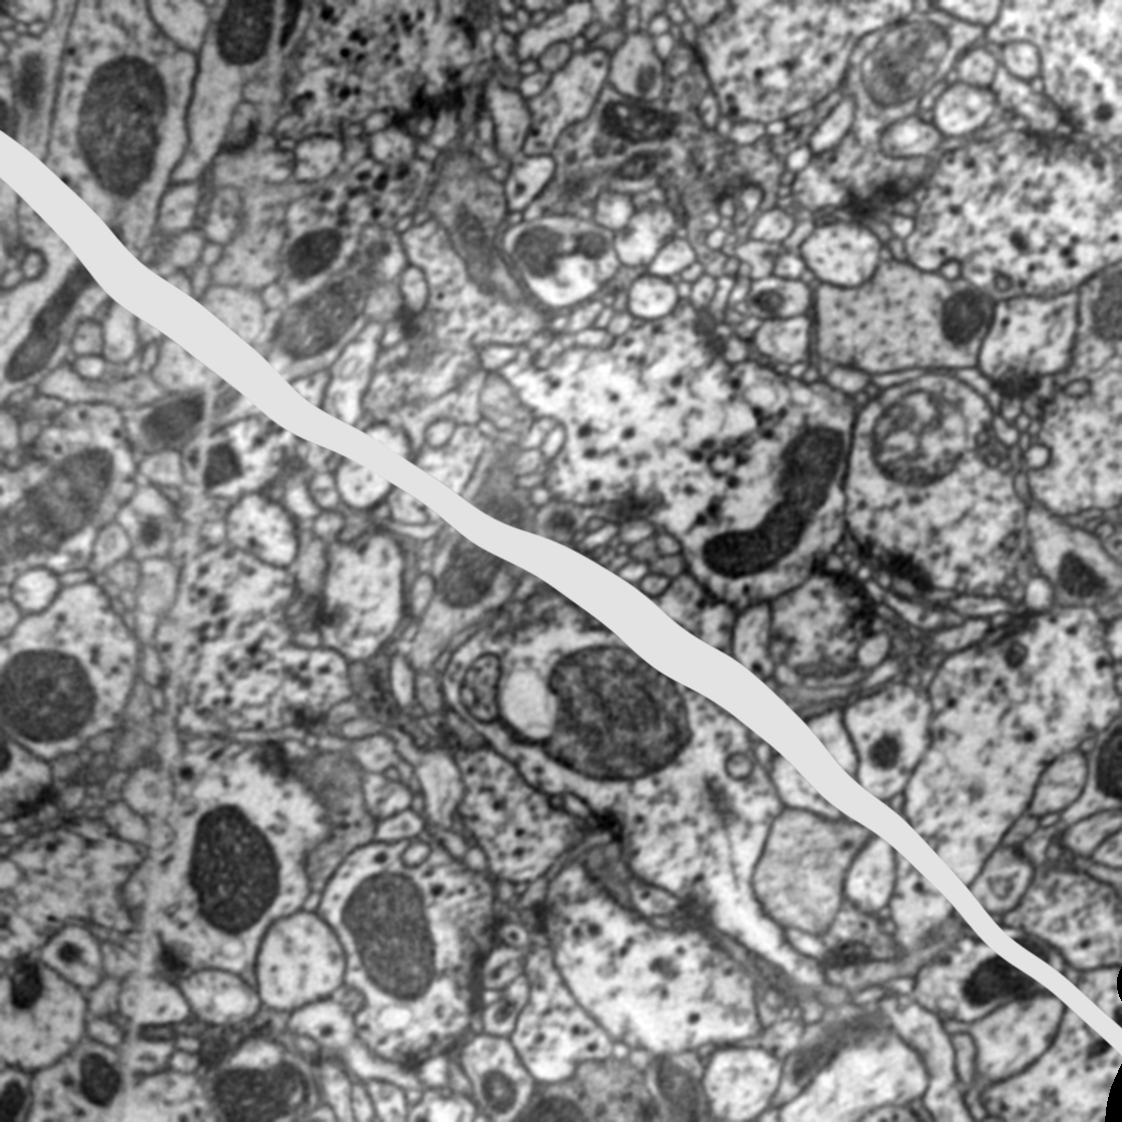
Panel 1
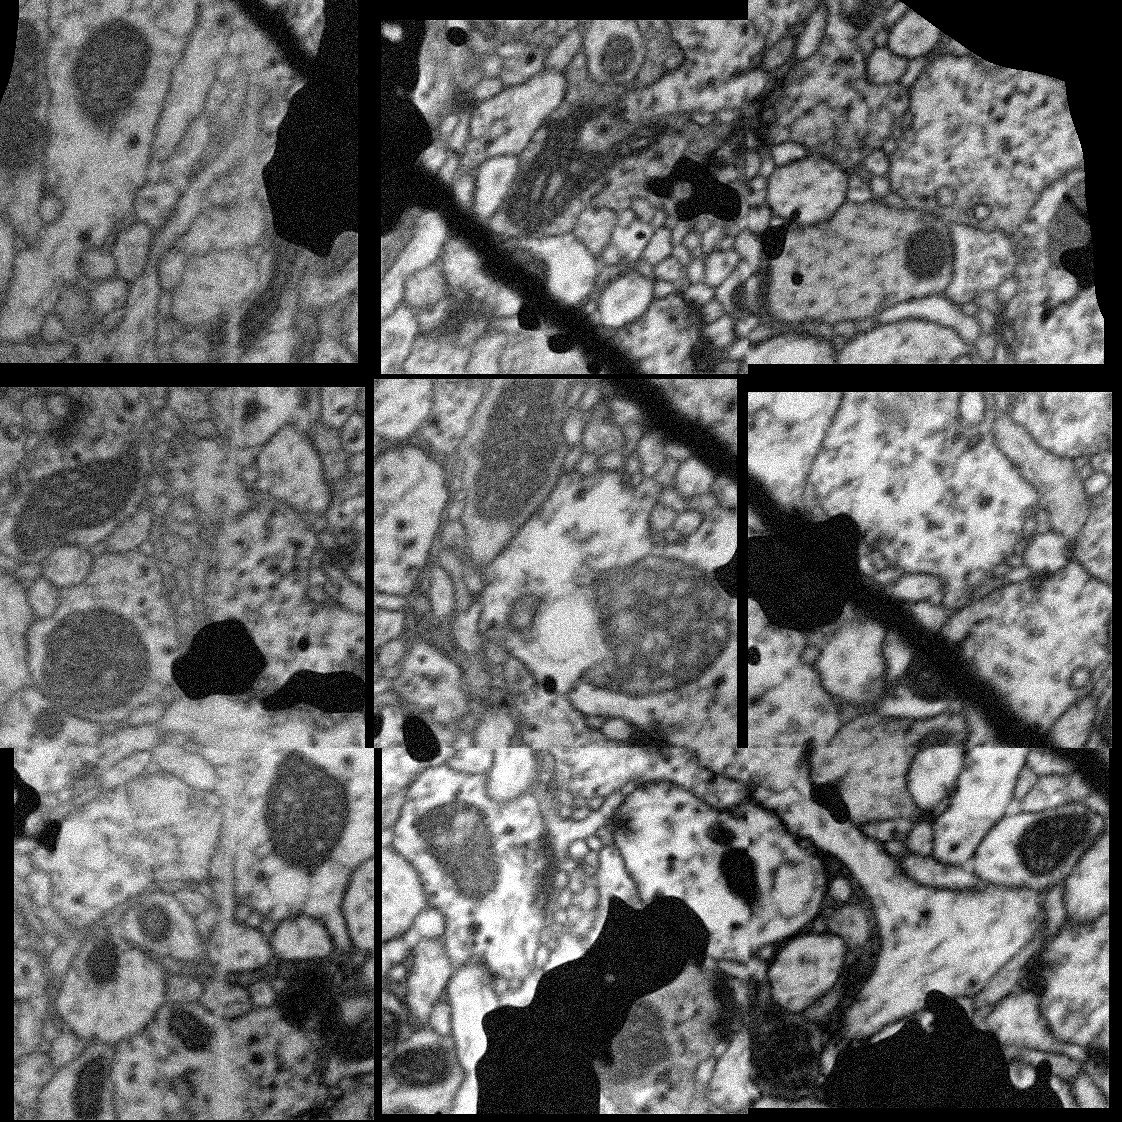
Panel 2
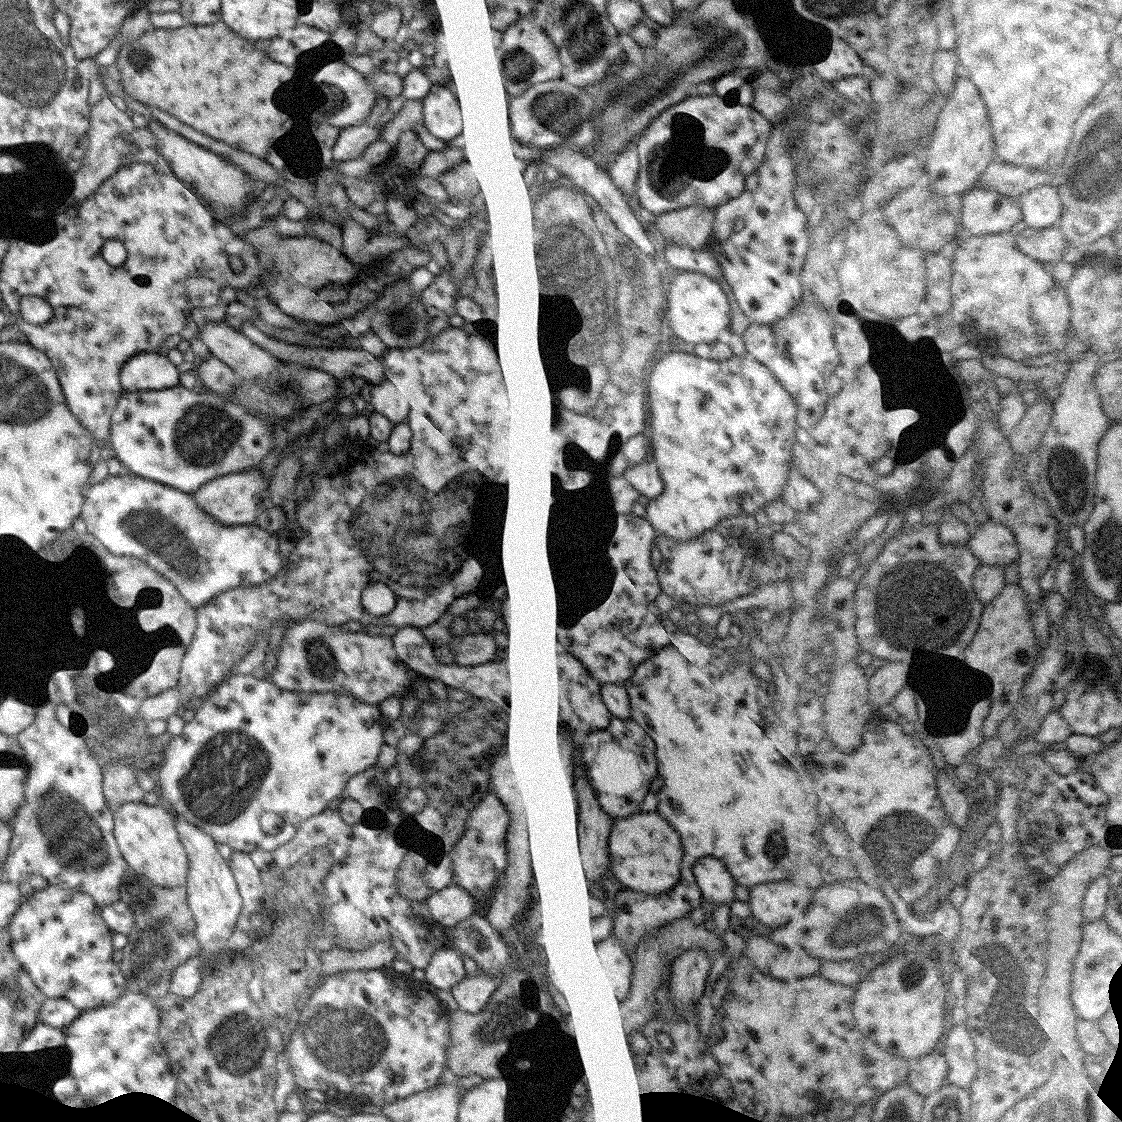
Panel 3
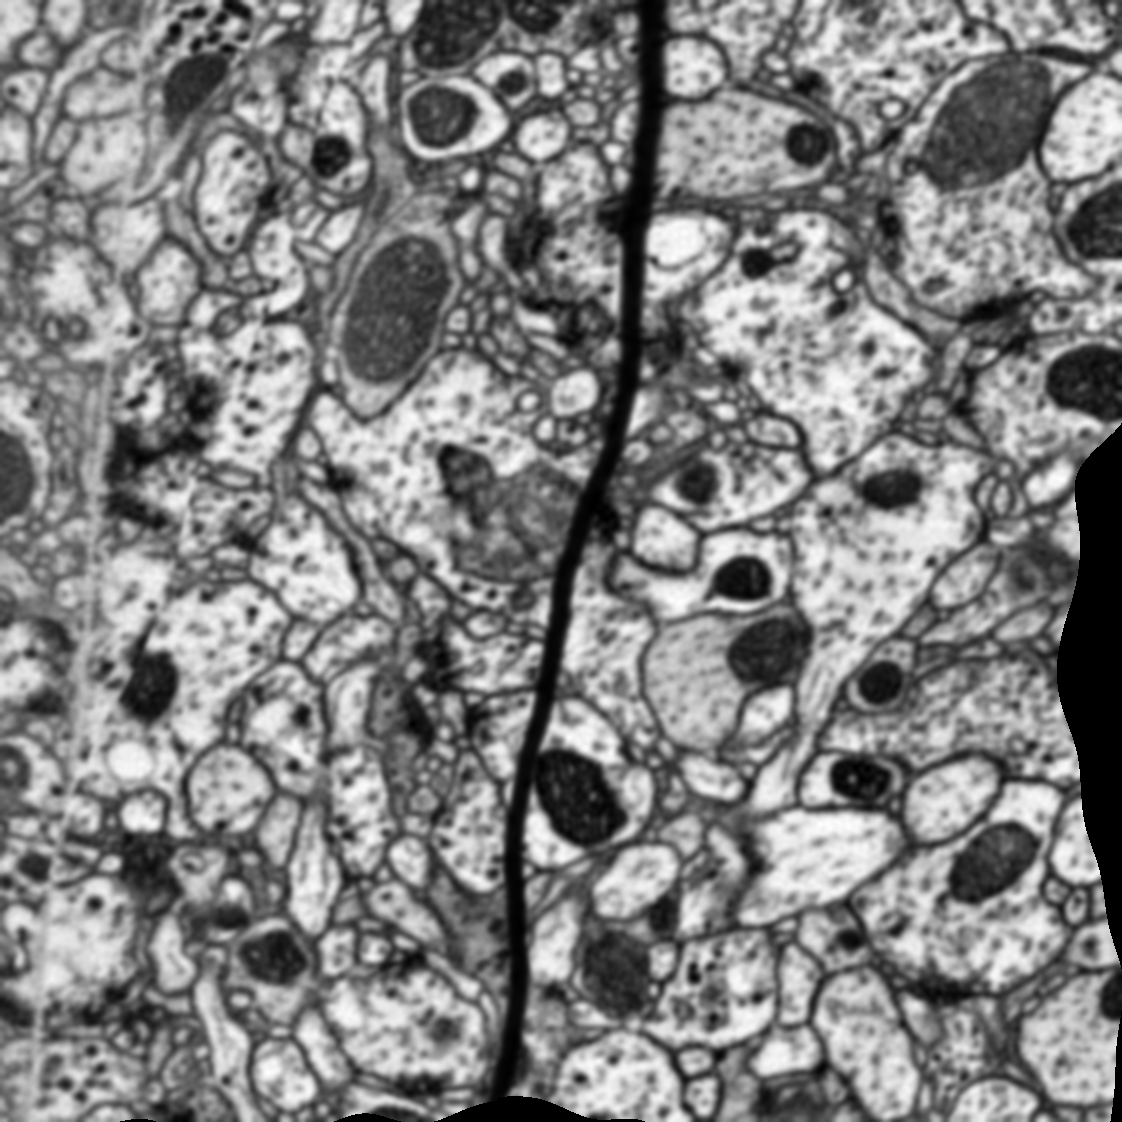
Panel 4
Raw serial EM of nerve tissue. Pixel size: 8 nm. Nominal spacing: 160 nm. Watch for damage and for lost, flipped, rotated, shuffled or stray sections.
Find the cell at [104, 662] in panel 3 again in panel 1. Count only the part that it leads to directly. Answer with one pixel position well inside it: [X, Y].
[799, 879]

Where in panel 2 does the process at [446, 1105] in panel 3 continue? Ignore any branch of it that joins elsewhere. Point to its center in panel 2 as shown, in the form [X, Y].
[473, 1023]

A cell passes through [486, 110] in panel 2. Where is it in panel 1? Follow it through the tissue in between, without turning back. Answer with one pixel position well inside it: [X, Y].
[570, 93]

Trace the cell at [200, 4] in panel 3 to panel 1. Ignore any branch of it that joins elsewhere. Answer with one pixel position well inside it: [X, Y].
[889, 70]

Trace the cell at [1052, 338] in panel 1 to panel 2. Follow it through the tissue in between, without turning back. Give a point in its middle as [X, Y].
[983, 259]

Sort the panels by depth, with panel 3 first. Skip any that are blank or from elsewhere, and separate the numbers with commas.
3, 4, 2, 1

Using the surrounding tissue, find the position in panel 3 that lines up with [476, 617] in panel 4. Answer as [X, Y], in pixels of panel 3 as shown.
[413, 628]

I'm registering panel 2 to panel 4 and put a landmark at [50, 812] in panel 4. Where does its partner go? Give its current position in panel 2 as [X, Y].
[201, 979]

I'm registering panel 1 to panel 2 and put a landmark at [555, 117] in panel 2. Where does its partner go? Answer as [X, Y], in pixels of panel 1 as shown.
[579, 122]

